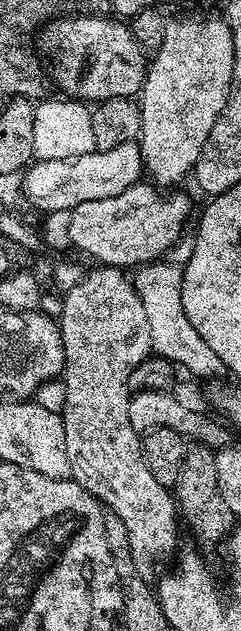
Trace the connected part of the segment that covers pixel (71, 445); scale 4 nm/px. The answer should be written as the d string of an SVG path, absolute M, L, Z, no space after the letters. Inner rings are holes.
M95 266L81 282L66 289L64 296L67 297L63 300L63 313L57 316L57 323L63 339L65 375L62 377L61 415L65 426L65 454L69 454L70 479L94 496L104 509L109 510L110 515L125 522L131 562L138 566L138 575L147 578L151 572L147 563L157 564L174 552L179 544L179 524L181 528L175 497L164 484L153 478L153 470L149 470L143 457L141 433L133 430L133 422L129 422L129 402L133 393L127 383L133 370L137 370L137 366L152 355L149 318L145 318L145 306L141 306L132 277L121 268Z

